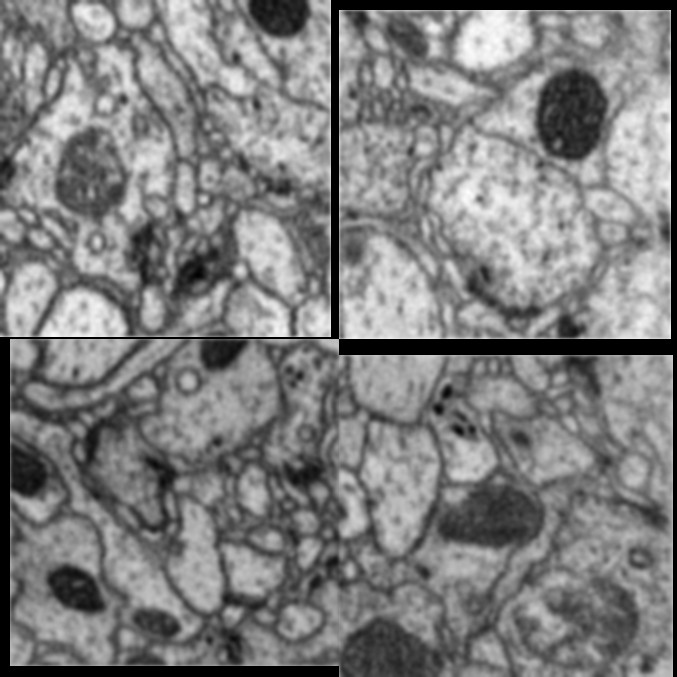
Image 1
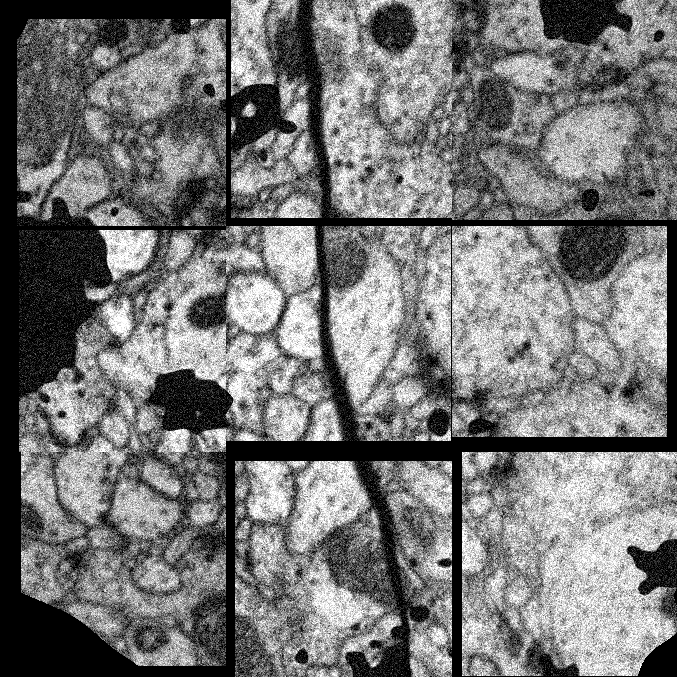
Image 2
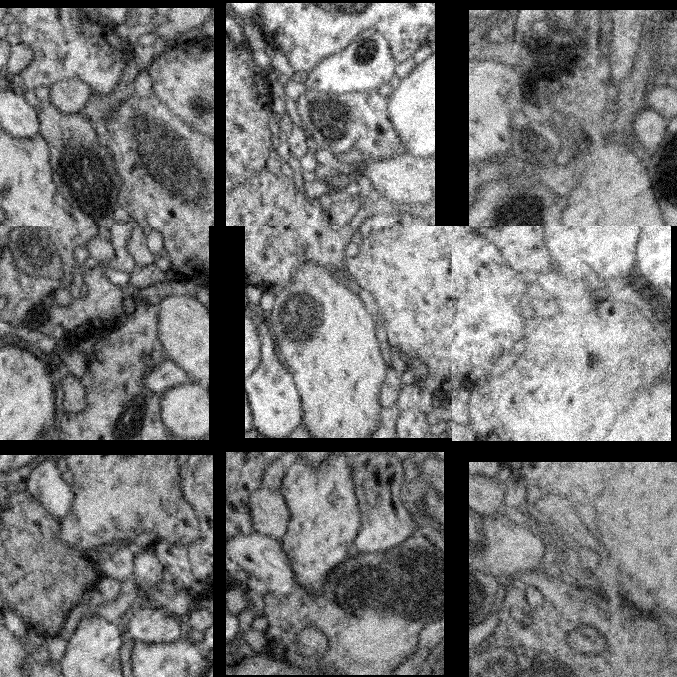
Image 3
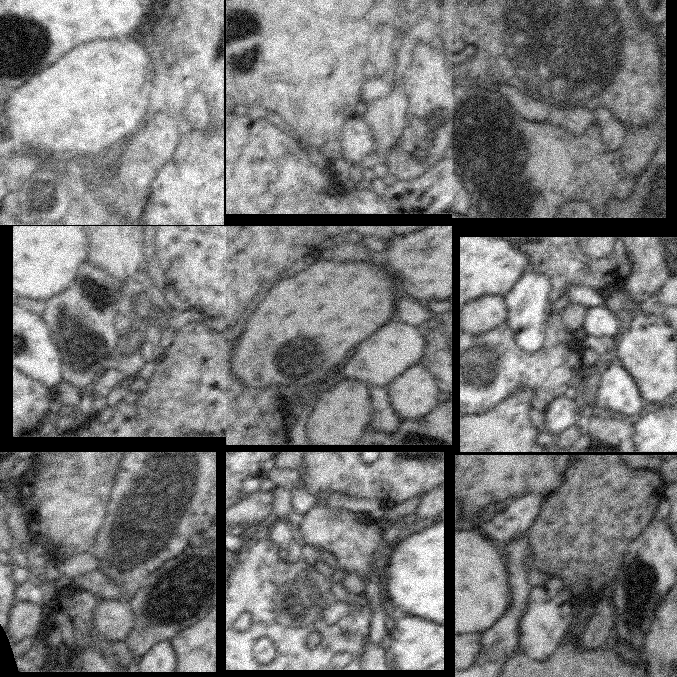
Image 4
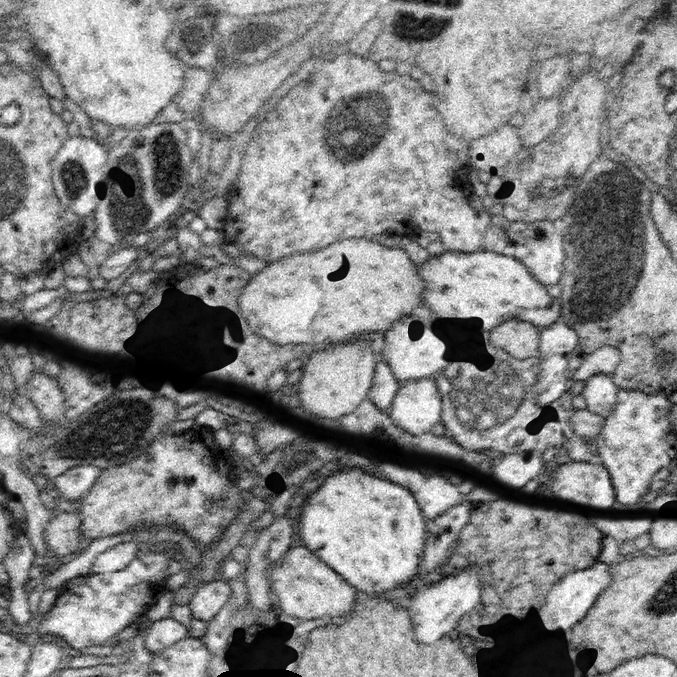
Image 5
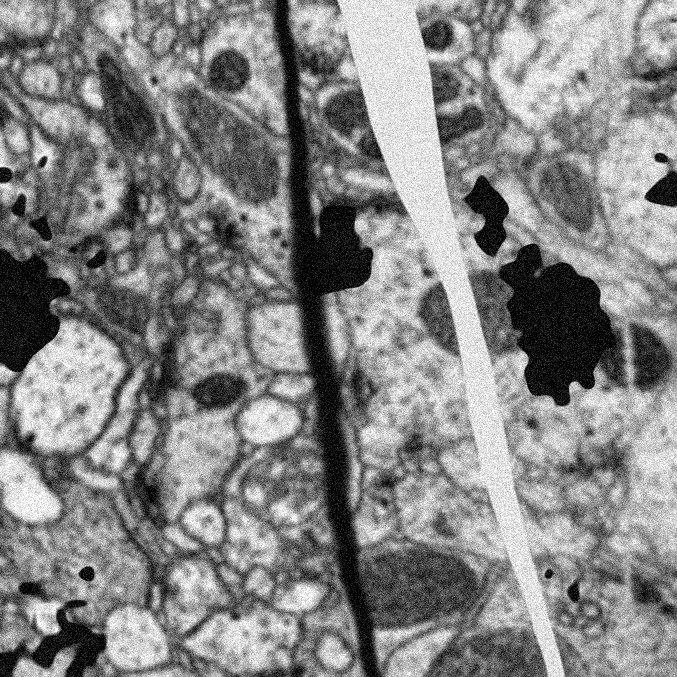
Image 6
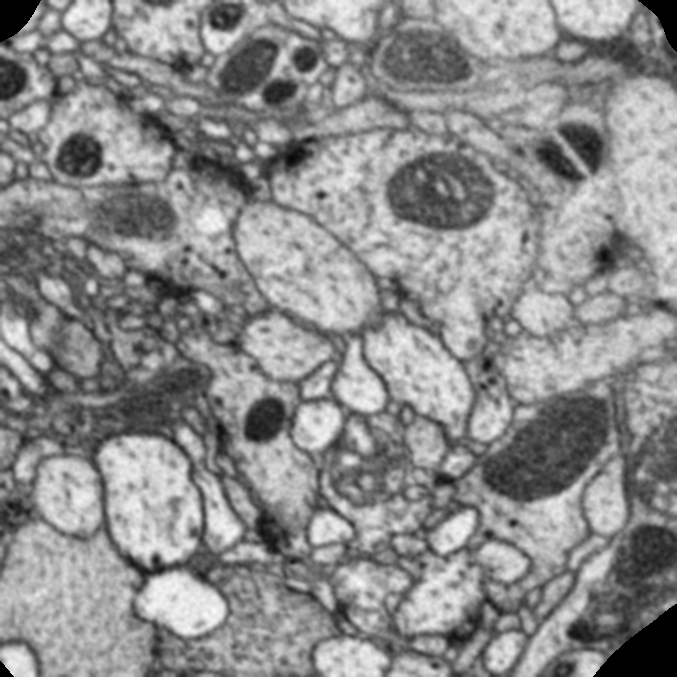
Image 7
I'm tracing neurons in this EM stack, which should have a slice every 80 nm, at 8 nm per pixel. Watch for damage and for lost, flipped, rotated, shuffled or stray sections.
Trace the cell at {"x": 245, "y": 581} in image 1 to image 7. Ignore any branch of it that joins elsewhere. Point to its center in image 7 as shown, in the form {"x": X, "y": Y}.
{"x": 446, "y": 594}

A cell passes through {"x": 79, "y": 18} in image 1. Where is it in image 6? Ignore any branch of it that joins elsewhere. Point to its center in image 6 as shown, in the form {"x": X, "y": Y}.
{"x": 91, "y": 91}

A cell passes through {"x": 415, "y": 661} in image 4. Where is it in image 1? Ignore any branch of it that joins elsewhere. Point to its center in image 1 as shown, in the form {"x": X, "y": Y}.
{"x": 33, "y": 286}

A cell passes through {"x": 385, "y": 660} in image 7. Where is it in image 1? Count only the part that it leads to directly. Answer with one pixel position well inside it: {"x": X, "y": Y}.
{"x": 195, "y": 568}

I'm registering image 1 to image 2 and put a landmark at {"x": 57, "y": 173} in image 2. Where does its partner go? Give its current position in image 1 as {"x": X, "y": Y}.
{"x": 4, "y": 284}

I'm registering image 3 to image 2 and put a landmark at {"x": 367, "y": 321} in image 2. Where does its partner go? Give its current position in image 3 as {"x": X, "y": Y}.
{"x": 348, "y": 358}

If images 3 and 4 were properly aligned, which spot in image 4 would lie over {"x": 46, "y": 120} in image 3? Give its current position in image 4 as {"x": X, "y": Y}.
{"x": 154, "y": 638}

